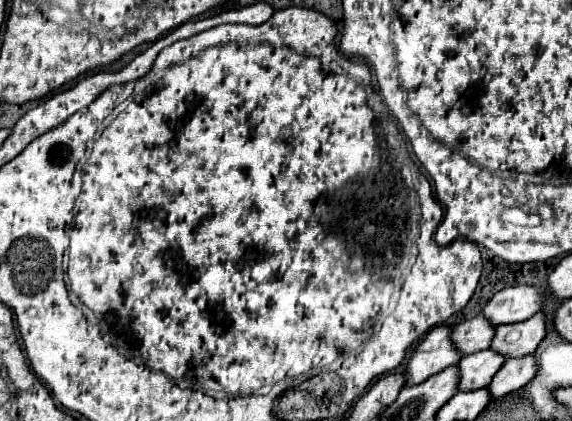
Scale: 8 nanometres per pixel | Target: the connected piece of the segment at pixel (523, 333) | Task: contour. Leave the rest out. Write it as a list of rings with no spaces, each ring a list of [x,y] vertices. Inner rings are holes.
[[[540,311],[522,323],[498,325],[492,349],[504,357],[522,357],[534,353],[538,343],[546,337],[546,315]]]

